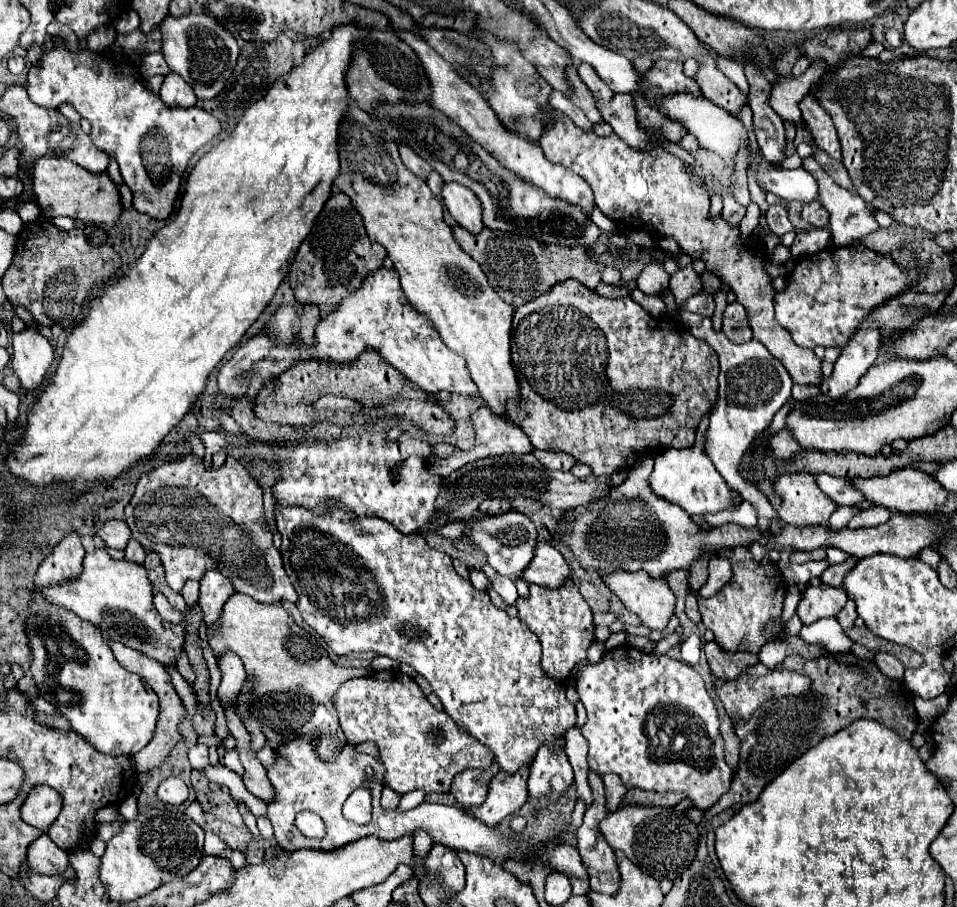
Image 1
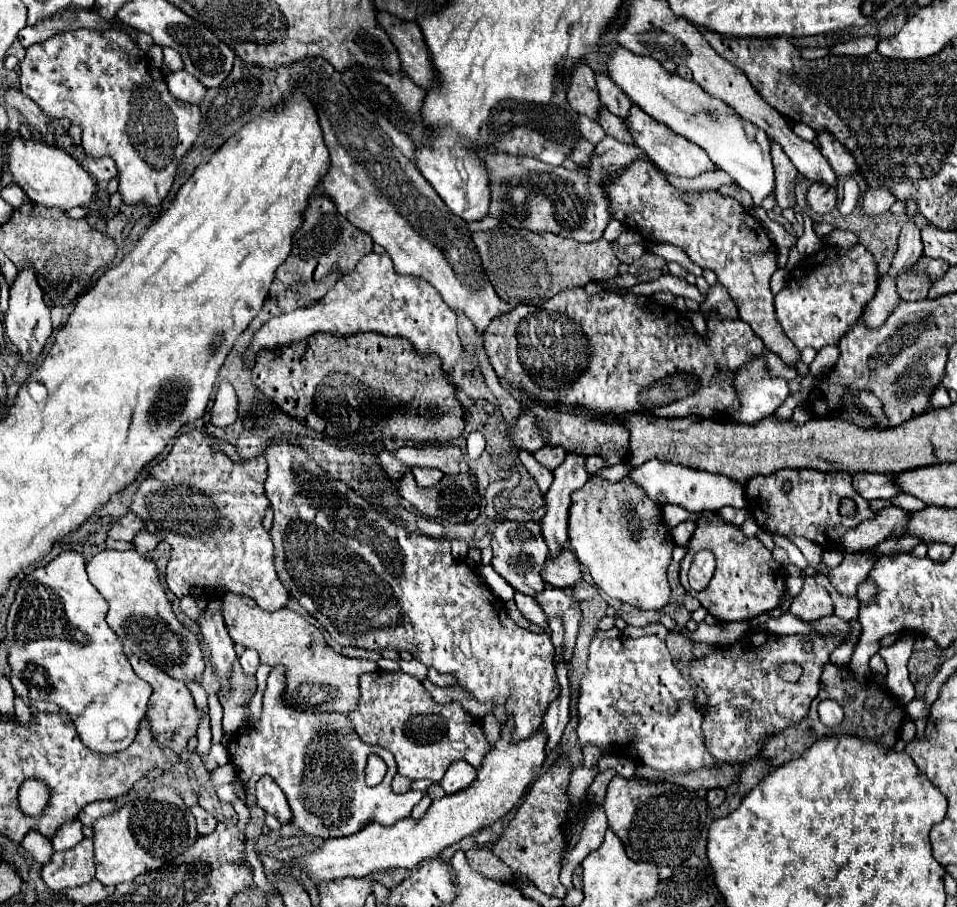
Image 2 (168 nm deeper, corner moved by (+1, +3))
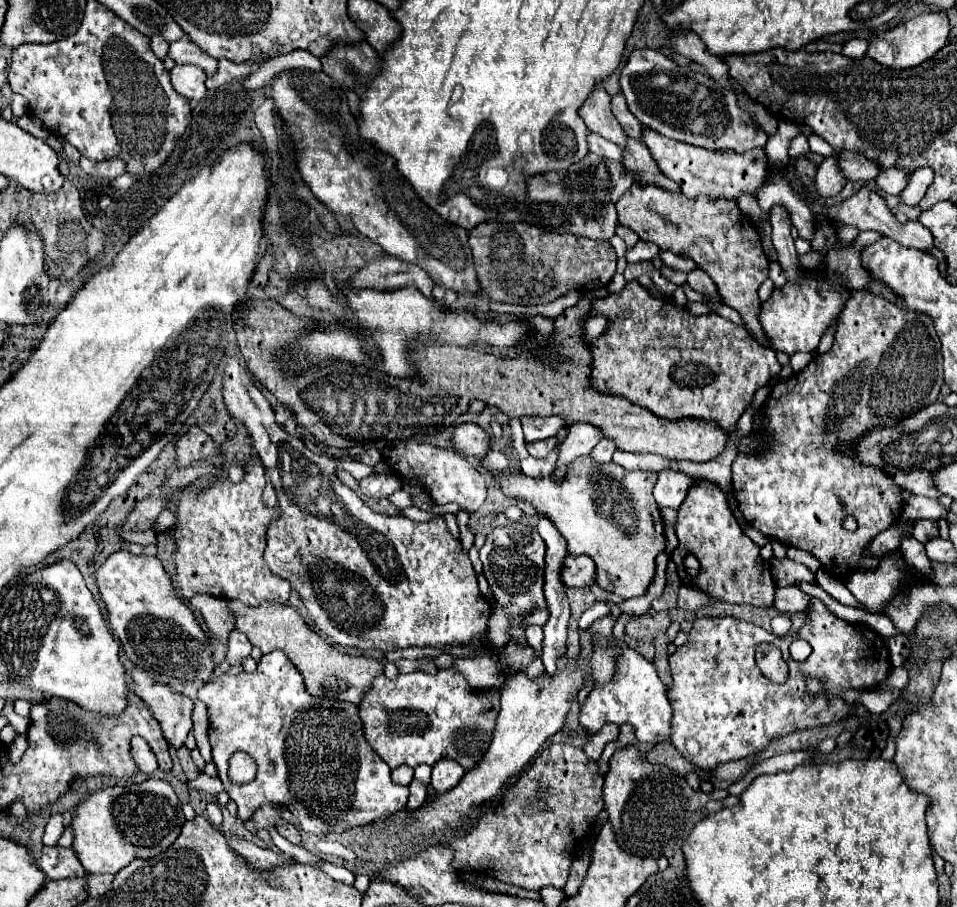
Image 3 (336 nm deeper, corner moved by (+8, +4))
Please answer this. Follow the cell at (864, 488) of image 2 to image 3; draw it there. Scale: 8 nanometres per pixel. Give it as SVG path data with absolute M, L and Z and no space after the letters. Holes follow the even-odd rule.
M912 470L912 472L898 472L894 476L894 482L898 488L908 490L912 494L928 496L928 498L938 498L940 492L936 492L932 484L932 474L926 470Z

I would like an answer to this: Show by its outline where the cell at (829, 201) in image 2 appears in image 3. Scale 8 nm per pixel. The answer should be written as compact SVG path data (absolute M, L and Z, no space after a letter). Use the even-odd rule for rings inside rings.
M828 156L820 166L818 166L818 172L816 172L816 178L814 178L814 188L816 188L816 196L822 198L822 200L830 200L834 198L842 186L846 184L846 178L842 176L842 172L838 170L836 166L836 156Z

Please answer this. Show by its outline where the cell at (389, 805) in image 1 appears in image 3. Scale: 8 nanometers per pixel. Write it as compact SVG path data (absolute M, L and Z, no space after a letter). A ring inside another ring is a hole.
M398 766L396 770L392 770L392 782L400 786L408 786L412 782L412 774L414 770L410 766Z

